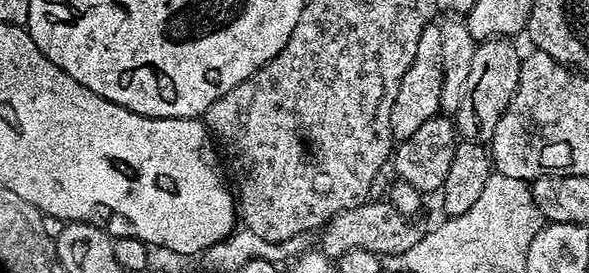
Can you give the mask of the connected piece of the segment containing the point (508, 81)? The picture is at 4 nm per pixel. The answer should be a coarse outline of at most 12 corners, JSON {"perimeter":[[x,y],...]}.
{"perimeter":[[507,38],[475,45],[466,99],[464,140],[489,142],[519,81]]}

